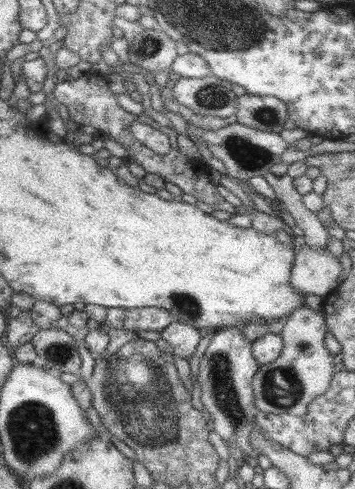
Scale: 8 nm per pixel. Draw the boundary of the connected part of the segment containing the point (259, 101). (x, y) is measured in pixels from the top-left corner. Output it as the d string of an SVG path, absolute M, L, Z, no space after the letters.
M244 94L236 97L236 117L241 125L267 133L284 130L289 114L284 101L277 97Z

